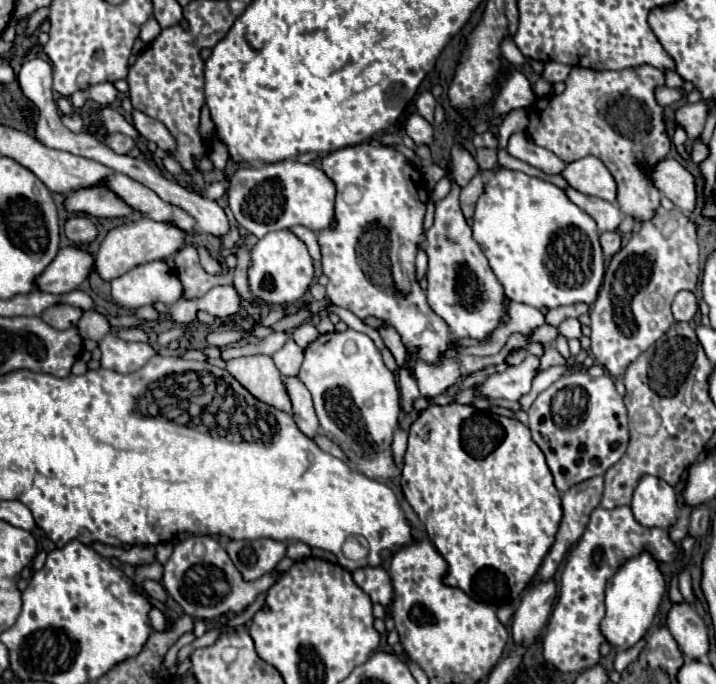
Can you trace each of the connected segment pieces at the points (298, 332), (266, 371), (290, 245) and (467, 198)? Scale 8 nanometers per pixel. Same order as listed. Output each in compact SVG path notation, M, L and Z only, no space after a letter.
M301 324L299 328L295 328L293 330L293 340L301 346L301 348L307 348L315 338L319 336L319 332L317 332L317 328L313 326L313 324Z
M247 356L229 360L225 370L259 402L265 402L277 410L291 414L291 400L283 388L281 372L273 364L271 356Z
M289 230L269 232L251 250L249 262L249 290L255 298L269 306L289 306L299 302L313 280L313 258L307 246Z
M481 174L473 176L473 180L461 190L461 210L467 220L473 218L473 210L477 204L477 198L483 194L483 178Z

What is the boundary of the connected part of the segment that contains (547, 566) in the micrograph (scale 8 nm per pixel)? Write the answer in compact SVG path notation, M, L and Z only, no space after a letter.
M603 476L589 478L563 494L563 498L561 498L563 500L563 520L561 520L559 532L555 536L551 550L543 558L541 568L537 570L535 578L529 582L529 586L535 582L553 578L559 562L565 558L569 548L581 538L581 534L589 522L591 510L595 510L599 506L601 494L603 494Z

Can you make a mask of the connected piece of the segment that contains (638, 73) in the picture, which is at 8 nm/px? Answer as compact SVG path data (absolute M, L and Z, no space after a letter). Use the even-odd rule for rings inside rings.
M643 64L635 68L625 68L619 72L601 72L601 70L591 70L591 68L579 68L573 66L571 78L567 78L567 88L563 94L555 98L541 98L535 102L535 108L539 114L529 114L529 136L537 146L543 146L551 152L555 152L565 164L579 160L581 156L597 156L601 162L607 166L607 170L615 176L617 182L617 206L623 214L631 216L635 222L647 222L655 216L659 208L659 198L661 192L651 184L647 178L647 172L637 164L649 164L653 166L657 160L669 154L669 136L665 132L665 118L663 118L663 108L657 104L653 90L655 86L665 84L663 72L657 70L655 66ZM603 96L615 96L611 102L601 102Z

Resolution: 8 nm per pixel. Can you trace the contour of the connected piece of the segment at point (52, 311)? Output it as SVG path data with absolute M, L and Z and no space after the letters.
M57 304L57 306L51 306L47 308L47 312L43 312L43 322L51 324L51 328L55 330L67 330L67 328L73 328L79 318L81 318L83 310L79 308L71 308L69 304Z

